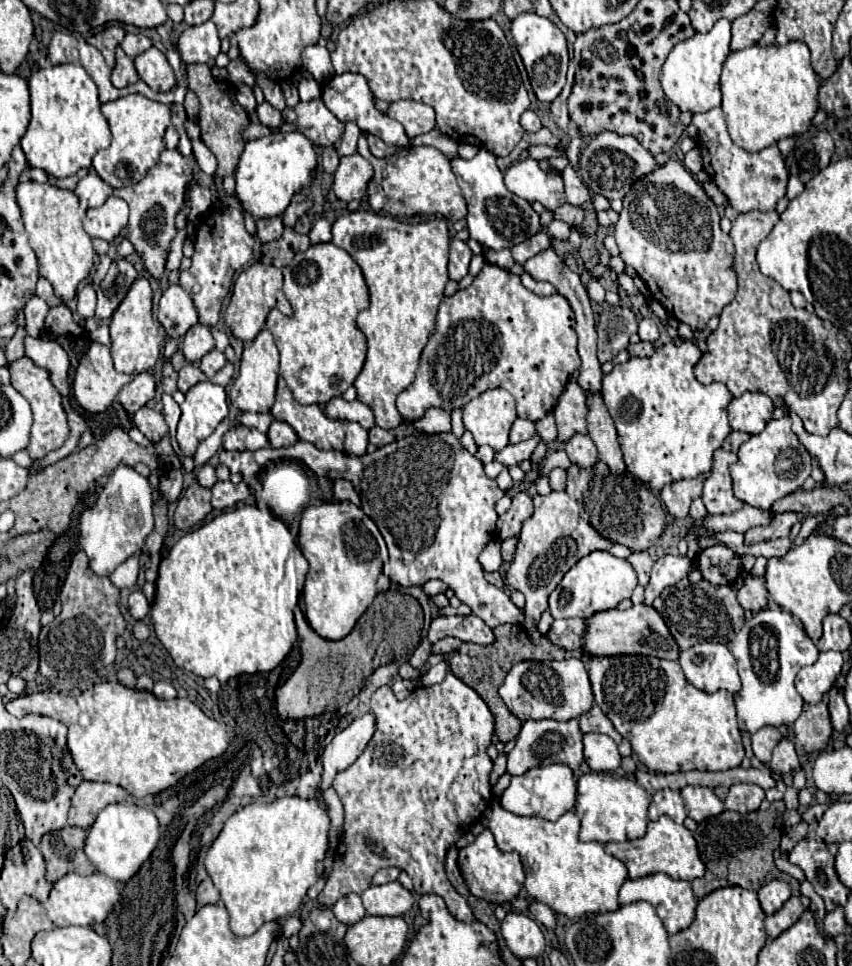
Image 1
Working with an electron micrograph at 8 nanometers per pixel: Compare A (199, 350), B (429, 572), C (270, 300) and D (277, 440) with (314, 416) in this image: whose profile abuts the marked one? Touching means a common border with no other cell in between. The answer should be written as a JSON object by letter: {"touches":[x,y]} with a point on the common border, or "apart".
{"A":"apart","B":{"touches":[331,449]},"C":"apart","D":{"touches":[290,426]}}

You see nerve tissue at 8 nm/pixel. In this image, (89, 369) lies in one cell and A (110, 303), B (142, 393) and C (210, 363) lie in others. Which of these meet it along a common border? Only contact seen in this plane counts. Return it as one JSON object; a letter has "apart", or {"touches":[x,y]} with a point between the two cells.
{"A":"apart","B":{"touches":[123,386]},"C":"apart"}

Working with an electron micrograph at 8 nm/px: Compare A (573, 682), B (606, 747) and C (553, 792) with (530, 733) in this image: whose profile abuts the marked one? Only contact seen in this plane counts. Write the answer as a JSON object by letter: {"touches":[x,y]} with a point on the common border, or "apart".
{"A":{"touches":[550,718]},"B":{"touches":[583,749]},"C":{"touches":[547,764]}}

